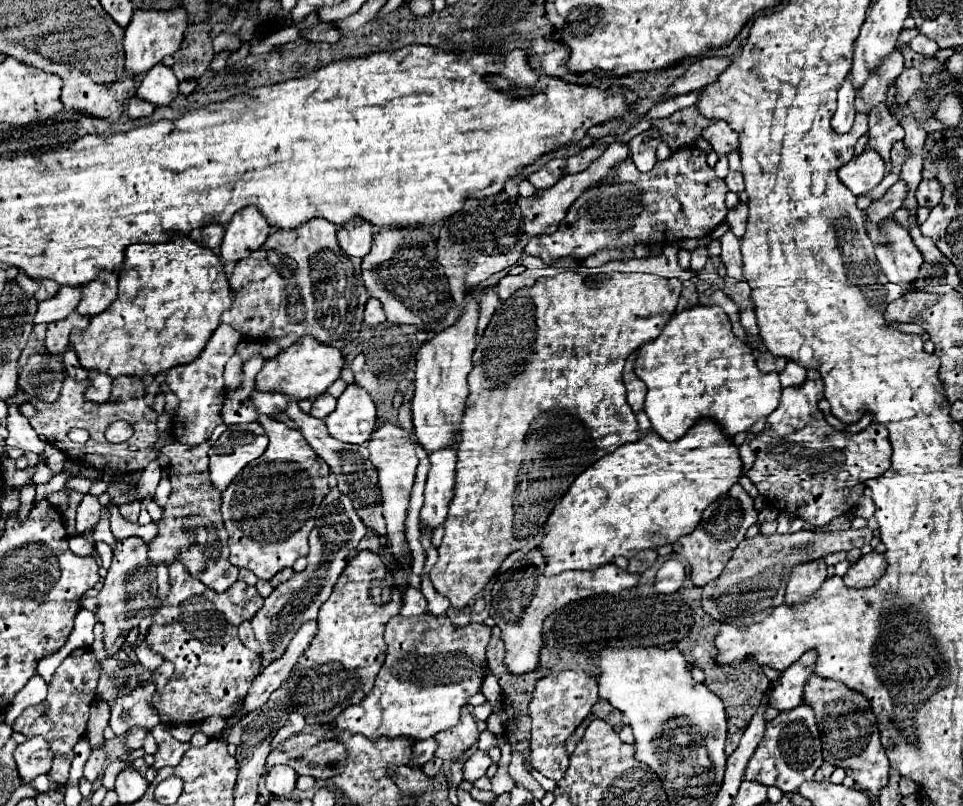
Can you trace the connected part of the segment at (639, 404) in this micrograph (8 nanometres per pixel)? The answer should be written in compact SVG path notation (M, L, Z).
M637 352L627 358L625 370L623 370L623 382L625 382L625 386L627 386L627 402L629 402L631 410L633 410L635 414L639 414L639 412L643 410L643 402L645 402L647 388L645 388L645 384L643 384L643 382L635 376L635 372L633 372L633 360L635 360L635 356L637 356Z

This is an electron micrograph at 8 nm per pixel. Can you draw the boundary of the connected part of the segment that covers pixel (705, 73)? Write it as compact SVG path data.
M703 58L695 62L681 78L675 80L675 84L667 92L667 98L705 88L707 84L717 80L717 76L725 72L729 64L731 64L731 58Z

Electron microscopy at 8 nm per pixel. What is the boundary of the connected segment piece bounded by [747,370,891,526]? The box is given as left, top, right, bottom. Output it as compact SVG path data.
M809 370L807 380L801 388L785 388L781 392L777 410L771 416L767 416L765 430L751 440L751 448L755 448L757 458L753 468L747 472L747 478L753 482L759 494L771 502L771 506L775 506L779 512L791 514L793 518L803 518L813 526L825 526L835 516L851 512L857 506L857 500L863 496L863 482L867 478L881 476L885 470L889 470L891 458L891 444L883 426L871 424L867 430L859 434L845 434L841 430L835 430L825 422L823 412L817 408L817 402L821 398L823 382L817 370Z

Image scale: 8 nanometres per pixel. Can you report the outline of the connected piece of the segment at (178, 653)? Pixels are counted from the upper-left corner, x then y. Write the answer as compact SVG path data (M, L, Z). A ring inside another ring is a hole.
M177 562L169 566L169 586L171 590L155 614L145 642L163 660L173 662L175 672L167 686L155 692L153 706L165 726L201 722L209 716L227 718L233 714L237 700L247 694L259 668L259 656L241 644L237 628L257 614L263 598L253 586L239 580L223 594L213 592Z

